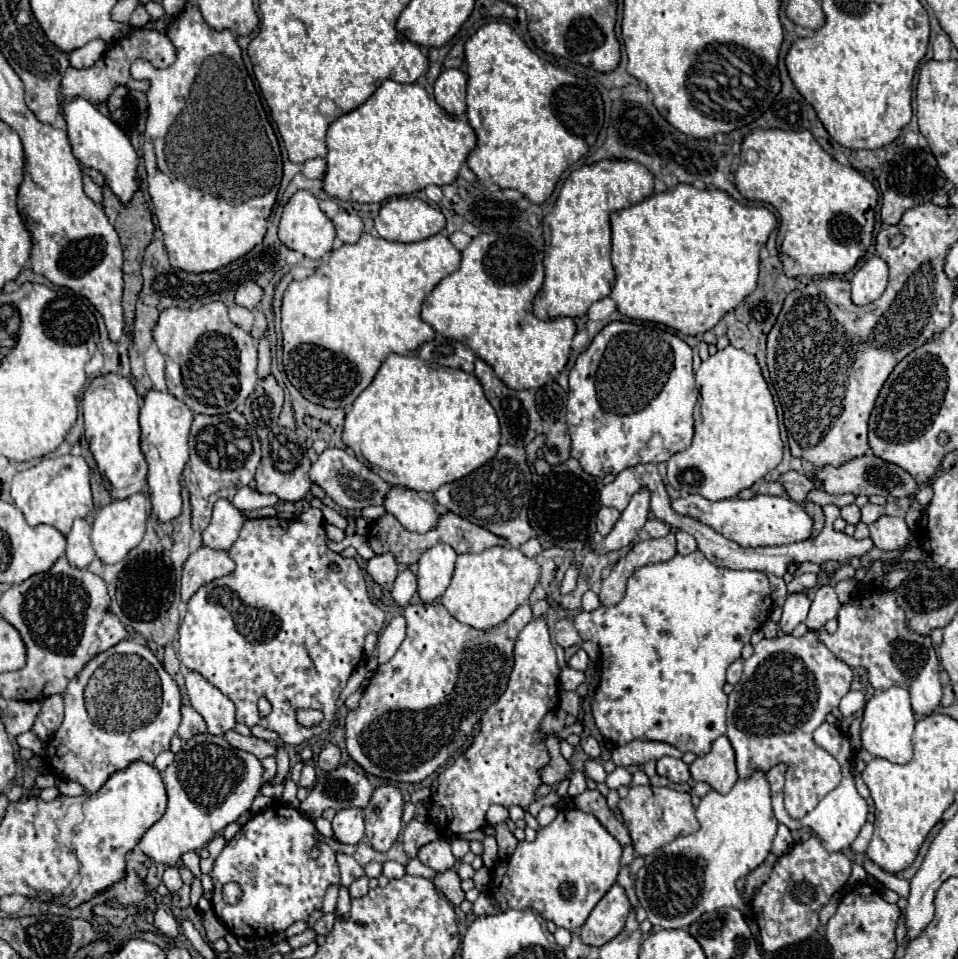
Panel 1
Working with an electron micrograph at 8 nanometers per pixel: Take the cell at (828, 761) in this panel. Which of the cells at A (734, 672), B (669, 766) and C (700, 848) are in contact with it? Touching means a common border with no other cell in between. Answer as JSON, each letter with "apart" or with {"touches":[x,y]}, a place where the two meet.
{"A":{"touches":[742,673]},"B":"apart","C":{"touches":[752,772]}}

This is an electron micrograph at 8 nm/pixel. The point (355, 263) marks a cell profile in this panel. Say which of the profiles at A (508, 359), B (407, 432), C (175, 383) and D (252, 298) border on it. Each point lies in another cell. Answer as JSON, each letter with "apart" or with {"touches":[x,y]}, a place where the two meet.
{"A":{"touches":[430,292]},"B":{"touches":[376,373]},"C":"apart","D":"apart"}

